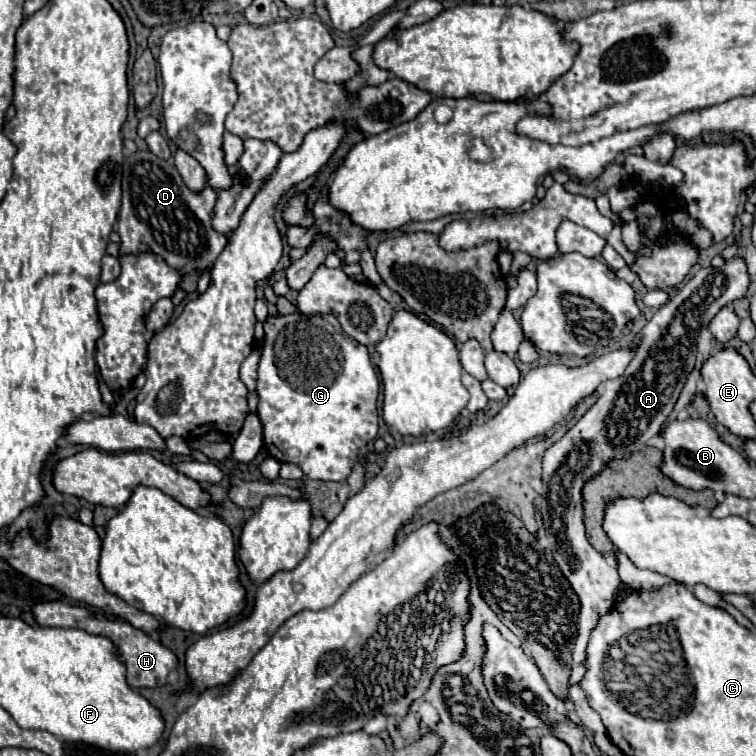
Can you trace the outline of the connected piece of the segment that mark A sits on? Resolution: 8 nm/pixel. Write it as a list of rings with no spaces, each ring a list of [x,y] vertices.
[[[742,256],[730,258],[726,260],[726,264],[722,268],[700,268],[696,272],[696,276],[692,280],[688,280],[684,284],[682,290],[678,290],[678,294],[668,300],[654,316],[652,320],[636,334],[634,338],[634,358],[630,360],[626,372],[618,378],[612,378],[608,382],[602,384],[602,392],[598,396],[598,400],[594,402],[594,406],[556,442],[552,444],[546,454],[544,454],[544,472],[542,472],[542,494],[540,494],[540,516],[544,522],[544,530],[546,536],[550,540],[550,544],[554,544],[552,548],[552,556],[556,558],[556,564],[560,566],[564,578],[568,580],[568,584],[572,586],[574,594],[580,598],[580,618],[578,618],[578,654],[572,654],[574,660],[582,662],[584,660],[584,650],[586,650],[586,642],[588,642],[588,634],[594,628],[596,620],[606,614],[612,606],[614,606],[614,594],[618,592],[618,588],[622,586],[622,580],[618,576],[616,570],[616,562],[612,556],[600,554],[586,538],[584,534],[584,524],[582,524],[582,486],[586,480],[590,480],[592,476],[596,476],[612,458],[622,458],[628,452],[636,452],[636,450],[644,450],[646,442],[654,436],[658,436],[658,432],[662,430],[668,414],[672,412],[680,390],[686,382],[688,372],[692,372],[694,368],[694,360],[696,360],[696,344],[698,344],[698,336],[700,330],[706,328],[710,324],[710,320],[718,314],[718,310],[722,306],[732,304],[738,298],[744,298],[748,294],[748,286],[750,286],[750,274],[748,274],[748,266],[746,260]]]

